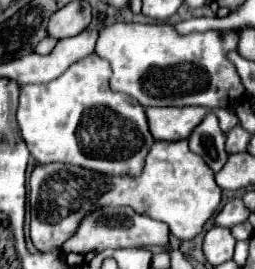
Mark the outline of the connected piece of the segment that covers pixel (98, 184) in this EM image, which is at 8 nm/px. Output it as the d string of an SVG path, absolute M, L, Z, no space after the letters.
M158 140L154 142L150 154L146 156L146 166L142 176L138 178L112 178L102 176L98 172L84 170L80 166L70 164L42 164L36 166L30 176L30 238L32 244L40 252L58 252L62 248L62 242L66 242L74 230L78 228L78 218L84 218L88 212L102 208L102 206L134 206L134 210L148 214L150 218L168 224L170 234L174 234L180 240L192 240L204 230L204 224L218 212L222 202L222 188L214 180L214 172L206 166L204 158L194 154L188 148L186 140L166 142Z

